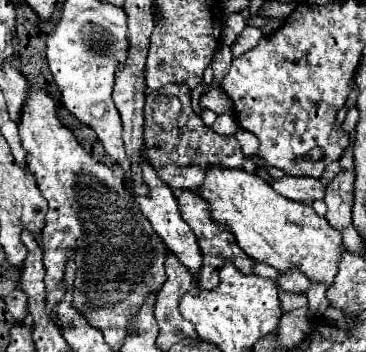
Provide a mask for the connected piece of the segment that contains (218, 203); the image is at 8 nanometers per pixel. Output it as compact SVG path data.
M209 168L199 194L211 204L213 220L225 224L235 234L237 244L247 256L279 272L287 272L287 268L295 266L309 280L331 286L343 246L341 234L331 228L323 216L317 216L311 206L277 194L263 178L243 170Z

